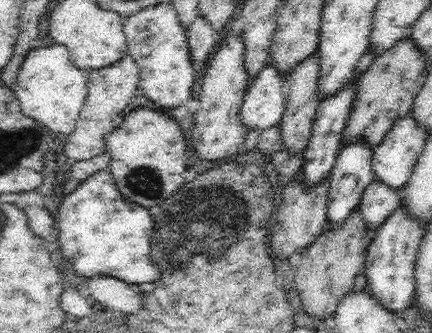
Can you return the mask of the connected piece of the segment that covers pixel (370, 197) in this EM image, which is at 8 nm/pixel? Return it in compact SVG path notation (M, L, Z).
M374 178L363 190L360 207L357 210L365 219L370 236L373 236L399 206L401 206L401 200L398 189Z

